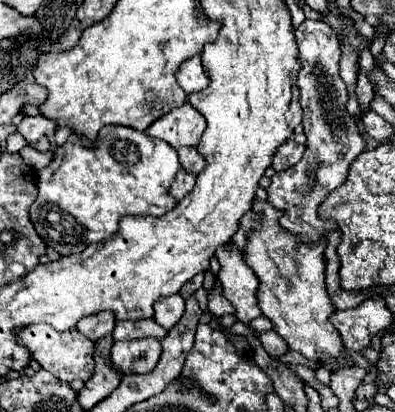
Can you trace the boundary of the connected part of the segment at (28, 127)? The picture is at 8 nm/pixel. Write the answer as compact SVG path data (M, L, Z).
M37 114L37 116L27 116L19 126L17 126L17 132L21 132L23 136L25 136L25 140L29 142L29 146L33 146L41 136L53 136L53 132L55 132L55 128L57 128L57 122L53 122L53 120L49 120L49 118L45 118L45 116L41 116L41 114Z

